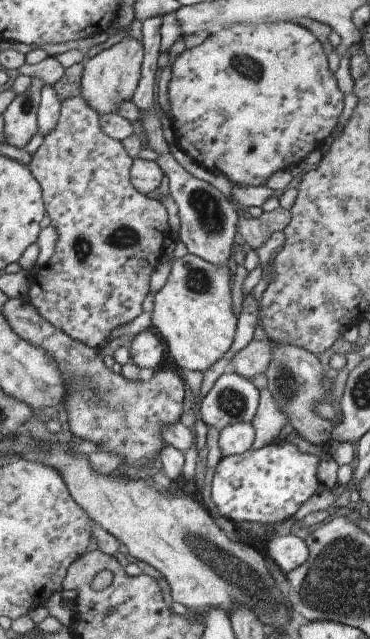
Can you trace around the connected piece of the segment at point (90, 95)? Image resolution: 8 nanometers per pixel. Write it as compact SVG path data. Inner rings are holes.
M131 38L121 39L117 44L102 50L82 64L79 96L99 117L117 113L116 107L131 100L133 90L137 88L139 69L142 63L142 44Z

